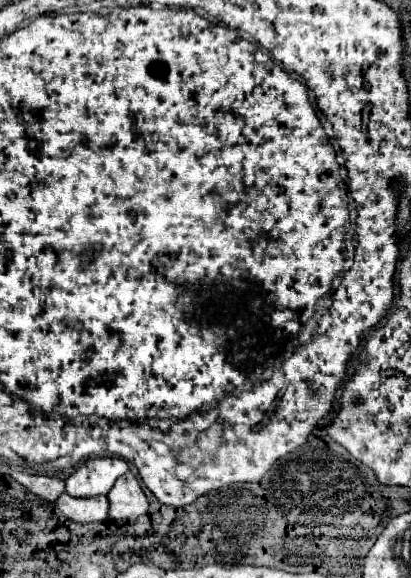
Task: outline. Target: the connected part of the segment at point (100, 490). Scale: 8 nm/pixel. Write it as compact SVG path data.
M96 456L82 464L66 480L66 492L70 496L96 496L108 494L118 476L128 472L128 464L116 456Z

